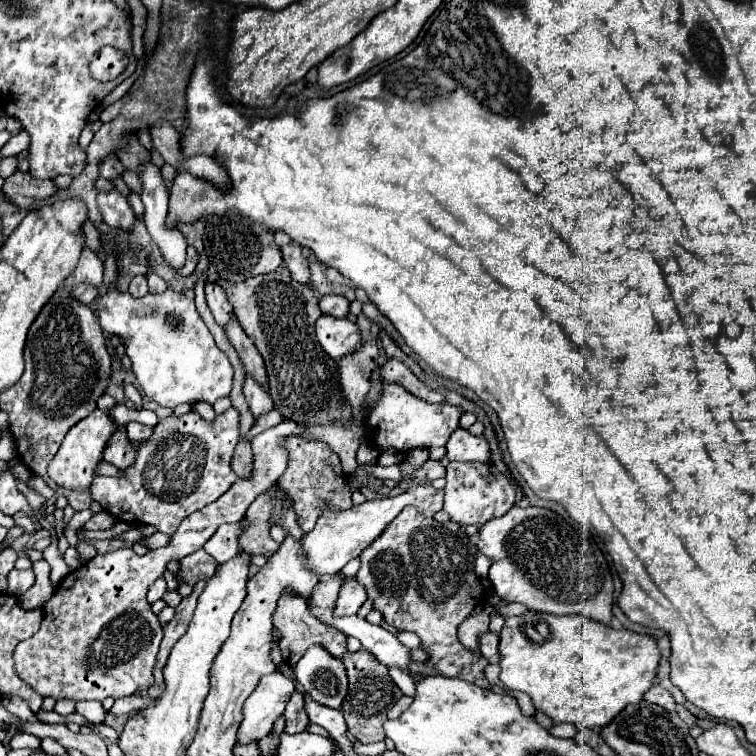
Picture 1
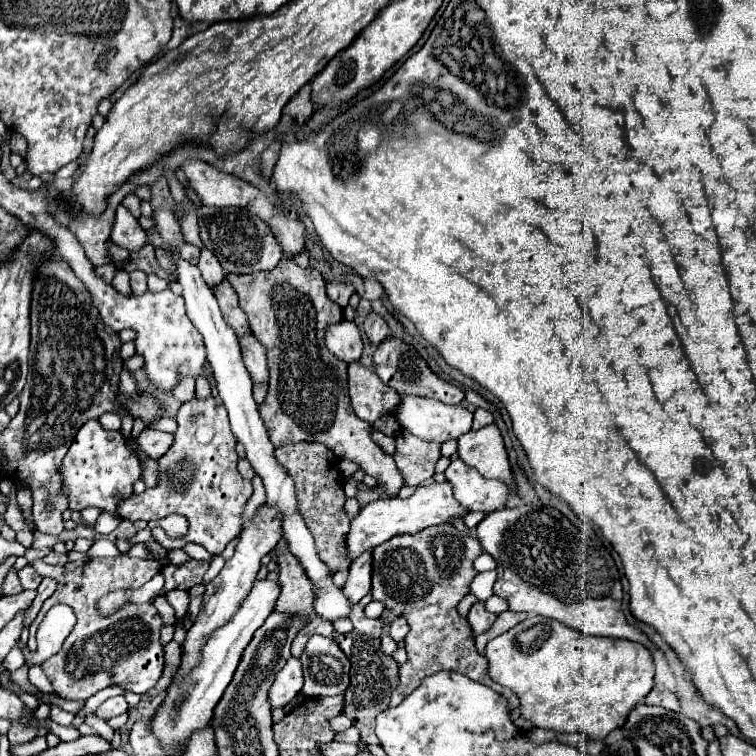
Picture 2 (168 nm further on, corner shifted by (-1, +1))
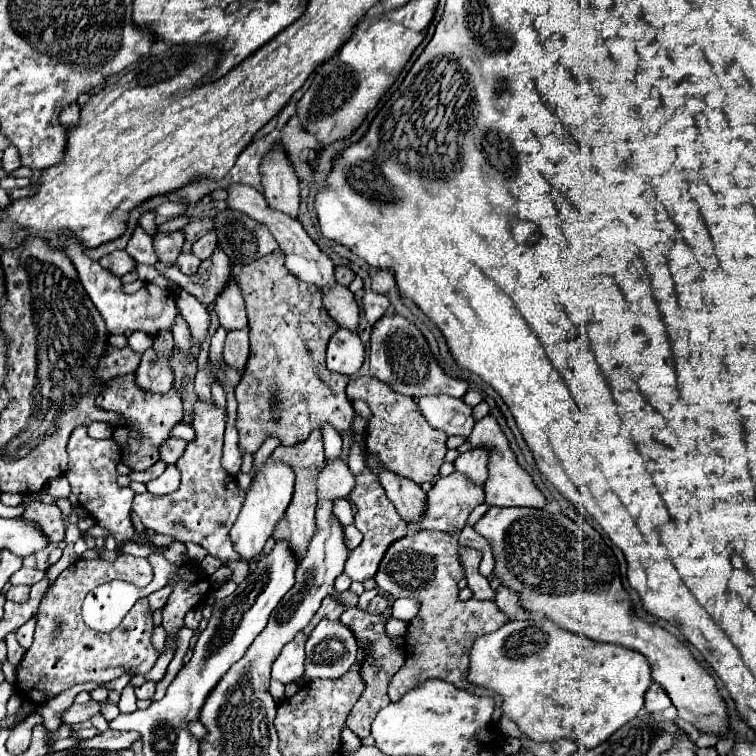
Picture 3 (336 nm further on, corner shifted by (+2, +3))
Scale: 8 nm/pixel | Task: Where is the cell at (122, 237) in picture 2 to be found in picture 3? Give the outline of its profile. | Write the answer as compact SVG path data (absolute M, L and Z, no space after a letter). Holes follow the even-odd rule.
M138 225L124 249L130 257L134 257L136 263L148 263L154 265L158 261L154 249L152 249L152 237Z

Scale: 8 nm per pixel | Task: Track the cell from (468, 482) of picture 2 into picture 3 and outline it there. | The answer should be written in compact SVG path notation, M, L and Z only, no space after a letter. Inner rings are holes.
M470 449L454 461L454 467L456 467L458 473L466 475L474 485L482 487L488 479L486 461L488 461L488 451L486 449Z

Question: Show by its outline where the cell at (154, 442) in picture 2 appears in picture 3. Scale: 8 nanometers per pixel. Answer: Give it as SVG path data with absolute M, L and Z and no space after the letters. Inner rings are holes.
M170 437L170 441L166 441L160 447L160 459L164 463L176 463L176 459L180 457L180 453L184 453L184 447L186 447L186 441L176 439L176 437Z

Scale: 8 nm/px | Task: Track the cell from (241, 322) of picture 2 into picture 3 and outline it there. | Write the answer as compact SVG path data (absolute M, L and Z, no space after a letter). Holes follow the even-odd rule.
M216 249L210 259L202 261L196 275L184 275L178 267L160 269L162 275L176 281L184 291L194 295L204 307L214 309L216 299L230 281L230 261L224 251Z

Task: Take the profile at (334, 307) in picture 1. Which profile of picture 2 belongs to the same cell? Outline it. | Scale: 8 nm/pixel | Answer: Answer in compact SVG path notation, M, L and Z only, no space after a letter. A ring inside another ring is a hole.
M329 281L327 283L327 295L331 301L339 303L341 307L347 307L349 297L355 293L355 287L351 283L341 283L341 281Z

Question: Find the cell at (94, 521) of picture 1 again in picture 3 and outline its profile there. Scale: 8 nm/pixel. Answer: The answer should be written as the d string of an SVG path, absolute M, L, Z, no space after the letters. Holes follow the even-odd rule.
M56 499L56 505L60 507L60 511L62 511L66 517L70 517L70 515L78 515L80 519L86 517L86 511L84 511L82 507L72 507L72 503L70 503L68 499Z

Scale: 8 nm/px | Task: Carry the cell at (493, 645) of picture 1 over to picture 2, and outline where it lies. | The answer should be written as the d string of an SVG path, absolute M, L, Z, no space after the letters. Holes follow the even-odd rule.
M477 601L477 603L471 607L469 615L467 615L467 621L471 623L475 635L485 633L485 631L495 623L495 619L497 619L497 615L495 615L495 613L489 613L489 611L485 609L485 603L483 603L483 601Z

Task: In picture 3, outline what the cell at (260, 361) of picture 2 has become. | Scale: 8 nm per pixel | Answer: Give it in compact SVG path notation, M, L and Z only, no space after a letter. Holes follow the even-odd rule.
M234 279L228 283L220 299L216 301L216 315L220 325L226 331L236 331L242 327L248 327L248 315L244 309L244 299L240 295L240 289L236 287Z

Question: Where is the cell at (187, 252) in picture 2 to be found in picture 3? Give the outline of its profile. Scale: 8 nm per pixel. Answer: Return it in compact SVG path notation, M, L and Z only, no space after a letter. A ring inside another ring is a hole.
M180 253L176 265L180 267L182 273L190 275L190 273L196 273L196 269L198 269L198 265L200 265L200 259L198 259L196 255L192 255L192 253Z

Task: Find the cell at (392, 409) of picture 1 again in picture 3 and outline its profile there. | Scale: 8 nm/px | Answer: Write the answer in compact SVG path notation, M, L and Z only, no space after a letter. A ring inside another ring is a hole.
M430 395L430 397L420 397L418 407L424 419L434 429L444 431L446 435L468 437L472 433L474 427L472 407L466 405L462 399L446 395Z

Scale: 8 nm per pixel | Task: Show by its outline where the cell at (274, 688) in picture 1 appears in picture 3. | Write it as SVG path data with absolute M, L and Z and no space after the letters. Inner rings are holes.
M298 633L290 643L284 645L282 653L272 665L272 679L288 685L288 683L296 683L302 677L304 657L306 657L304 643L306 643L306 635Z

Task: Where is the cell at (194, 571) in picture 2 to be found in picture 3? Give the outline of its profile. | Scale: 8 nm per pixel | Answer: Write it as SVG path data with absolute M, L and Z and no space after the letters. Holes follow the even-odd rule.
M170 581L170 583L168 583L166 587L162 587L160 591L154 591L154 593L148 595L148 601L150 601L150 607L152 607L152 609L160 609L160 607L166 605L166 599L168 599L170 593L172 593L172 585L174 585L174 581Z

